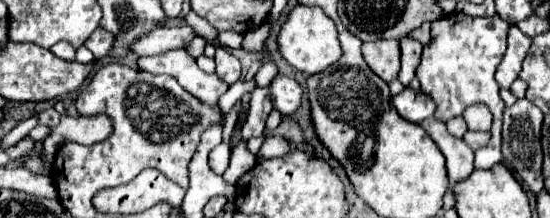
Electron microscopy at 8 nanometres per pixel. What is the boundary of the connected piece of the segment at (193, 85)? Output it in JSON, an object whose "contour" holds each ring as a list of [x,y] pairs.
{"contour":[[[172,49],[162,55],[140,57],[138,67],[148,73],[172,75],[190,95],[200,99],[204,105],[214,107],[228,85],[218,75],[208,75],[198,69],[196,59],[186,49]]]}

